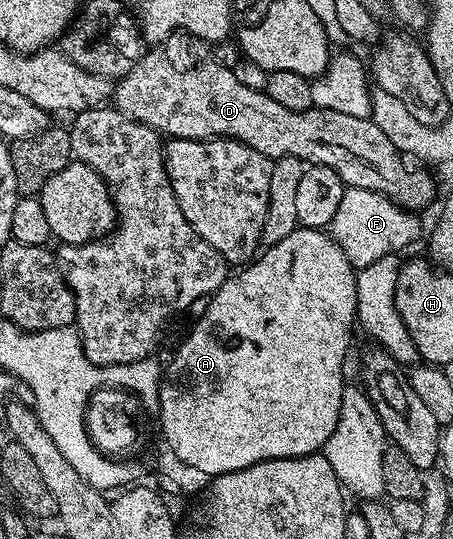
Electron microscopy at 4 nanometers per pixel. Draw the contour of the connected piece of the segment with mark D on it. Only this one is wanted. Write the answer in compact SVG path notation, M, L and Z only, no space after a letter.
M178 32L167 36L162 42L150 45L148 49L138 62L136 59L126 69L125 77L116 83L112 101L125 117L147 124L158 134L170 139L190 138L203 142L207 138L233 138L255 148L255 152L270 160L297 158L309 166L326 166L341 177L346 187L386 194L401 209L410 212L421 212L424 206L432 204L437 186L432 176L425 171L428 169L412 170L401 151L395 148L395 144L391 144L391 140L387 140L387 136L383 136L372 117L359 119L344 112L316 108L291 112L291 108L275 104L275 100L271 100L264 89L245 86L244 80L235 71L228 70L223 63L213 59L209 51L212 50L210 43L194 34Z

